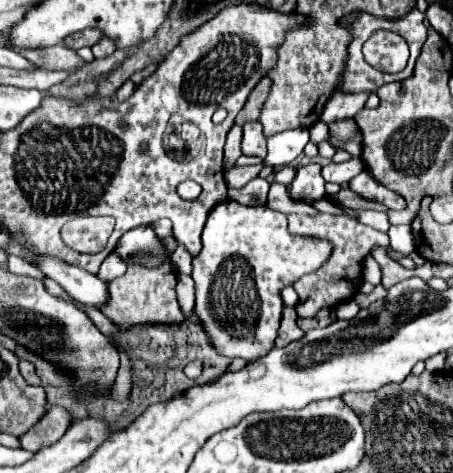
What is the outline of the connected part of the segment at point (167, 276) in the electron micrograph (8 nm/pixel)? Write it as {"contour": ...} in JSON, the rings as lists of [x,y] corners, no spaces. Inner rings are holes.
{"contour":[[[169,237],[163,239],[163,243],[169,253],[157,267],[141,267],[141,263],[133,263],[127,267],[127,273],[123,277],[117,277],[109,283],[109,303],[101,311],[115,325],[121,325],[121,331],[129,331],[137,325],[181,325],[185,319],[175,295],[177,269],[171,261],[177,241]]]}

